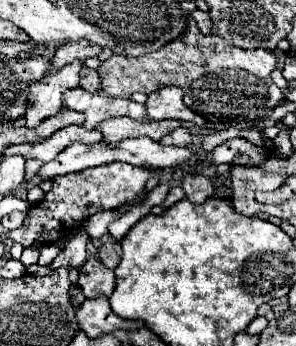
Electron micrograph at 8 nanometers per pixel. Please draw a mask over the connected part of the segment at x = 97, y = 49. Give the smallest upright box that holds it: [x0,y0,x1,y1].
[50,40,102,72]

